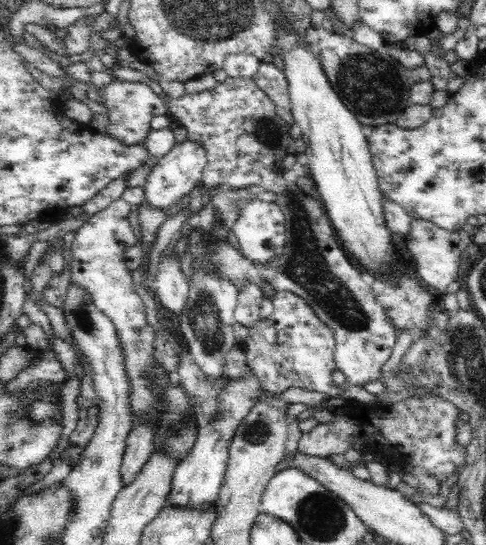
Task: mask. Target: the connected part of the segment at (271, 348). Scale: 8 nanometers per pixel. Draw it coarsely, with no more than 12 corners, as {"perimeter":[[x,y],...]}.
{"perimeter":[[277,291],[240,346],[263,390],[338,397],[335,337]]}

